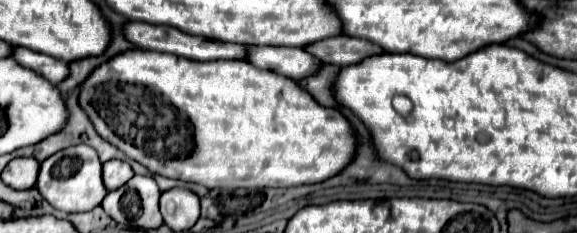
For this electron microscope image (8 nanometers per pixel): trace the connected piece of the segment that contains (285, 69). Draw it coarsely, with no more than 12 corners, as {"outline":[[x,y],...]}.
{"outline":[[247,46],[249,62],[303,80],[321,60],[303,48]]}

